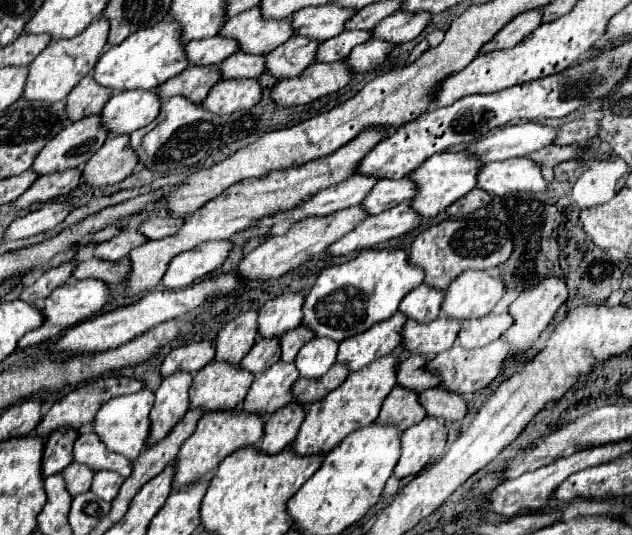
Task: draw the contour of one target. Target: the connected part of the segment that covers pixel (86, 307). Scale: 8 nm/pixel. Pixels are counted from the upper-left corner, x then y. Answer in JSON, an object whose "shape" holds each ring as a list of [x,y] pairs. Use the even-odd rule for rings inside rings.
{"shape":[[[70,280],[66,282],[62,288],[56,288],[44,302],[42,306],[42,312],[46,316],[44,324],[36,330],[30,330],[22,340],[20,340],[20,348],[26,348],[26,346],[36,346],[40,342],[46,342],[46,340],[54,340],[58,338],[64,330],[72,328],[74,324],[80,324],[82,320],[88,320],[90,316],[94,316],[108,300],[110,300],[110,286],[102,280]]]}

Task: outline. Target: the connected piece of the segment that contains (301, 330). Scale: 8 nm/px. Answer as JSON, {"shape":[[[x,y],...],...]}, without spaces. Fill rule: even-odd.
{"shape":[[[298,326],[290,332],[286,332],[280,340],[280,348],[282,348],[282,362],[294,362],[298,350],[310,342],[314,338],[314,332],[306,326]]]}

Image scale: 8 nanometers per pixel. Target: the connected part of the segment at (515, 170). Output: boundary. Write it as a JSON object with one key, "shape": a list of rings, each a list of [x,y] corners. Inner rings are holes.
{"shape":[[[510,158],[486,164],[478,174],[478,186],[490,194],[506,196],[514,192],[546,192],[550,184],[538,162],[530,158]]]}

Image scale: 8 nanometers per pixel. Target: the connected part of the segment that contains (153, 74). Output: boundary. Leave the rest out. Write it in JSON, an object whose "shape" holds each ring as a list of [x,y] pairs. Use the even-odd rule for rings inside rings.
{"shape":[[[162,20],[152,28],[140,28],[122,44],[108,48],[100,56],[92,76],[98,84],[112,90],[152,90],[180,74],[186,66],[188,62],[182,50],[178,24],[172,20]]]}

